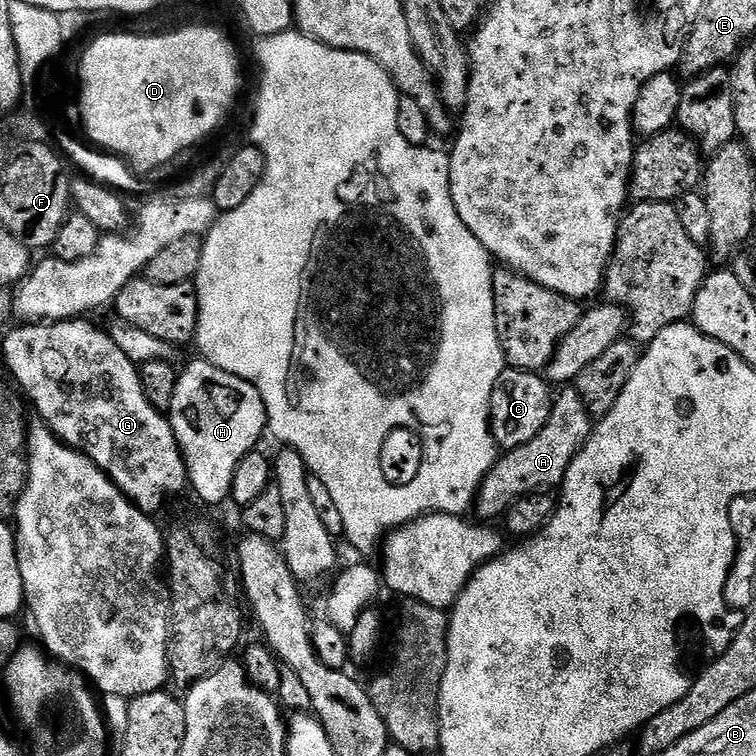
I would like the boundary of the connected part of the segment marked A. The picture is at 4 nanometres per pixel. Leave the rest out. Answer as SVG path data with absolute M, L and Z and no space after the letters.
M565 387L561 392L564 393L561 396L559 393L553 399L552 413L538 438L530 438L526 446L507 449L480 483L474 512L481 516L481 521L499 521L509 506L522 498L522 494L556 490L564 483L566 470L570 470L570 462L574 462L574 458L592 435L594 421L586 410L586 402L582 402L582 394L578 394L575 387Z

